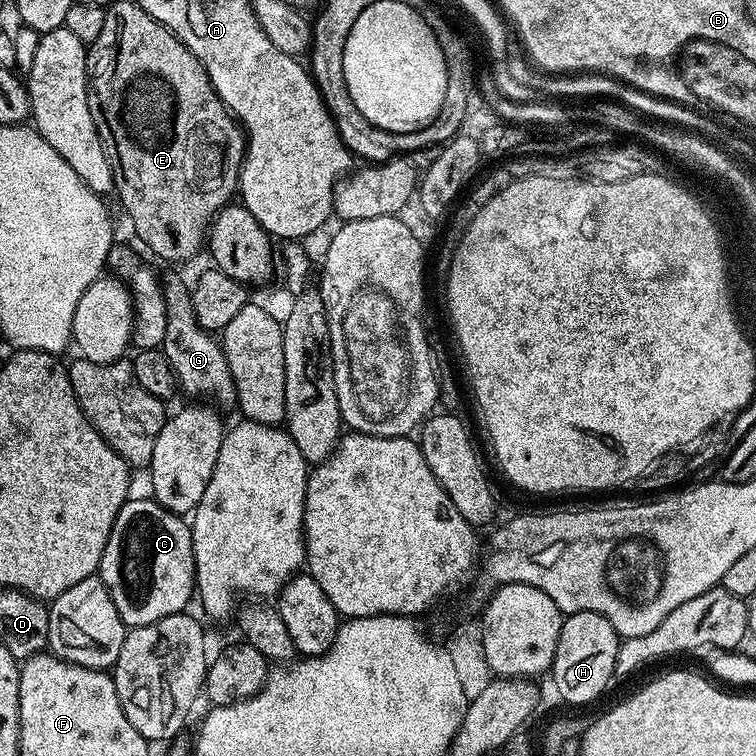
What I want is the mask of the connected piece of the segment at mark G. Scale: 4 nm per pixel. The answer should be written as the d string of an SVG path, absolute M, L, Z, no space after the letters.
M168 272L162 276L164 289L164 301L166 302L166 334L162 351L170 362L170 366L176 375L176 383L181 393L185 392L188 398L196 402L207 402L217 409L232 408L236 403L236 387L234 378L230 374L230 366L226 362L224 345L213 333L205 332L201 328L198 318L192 310L192 294L189 285L184 285L184 280L176 272Z

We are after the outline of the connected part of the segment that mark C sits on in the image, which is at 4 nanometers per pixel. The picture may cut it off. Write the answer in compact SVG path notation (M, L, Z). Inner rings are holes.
M147 499L125 500L110 530L104 559L100 561L98 569L100 580L106 586L106 590L110 590L110 598L114 598L114 606L118 606L118 614L129 629L144 627L168 615L183 613L191 600L193 603L196 587L196 563L189 521L183 515L167 512L164 507L156 503L155 499Z

